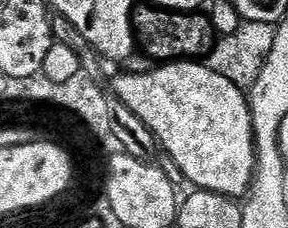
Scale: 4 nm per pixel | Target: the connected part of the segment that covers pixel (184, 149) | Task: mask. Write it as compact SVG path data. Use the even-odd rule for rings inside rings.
M178 60L153 66L150 72L129 72L113 80L111 92L155 135L164 155L170 156L194 189L241 198L253 183L257 151L253 141L253 109L243 88L208 68L203 62Z

